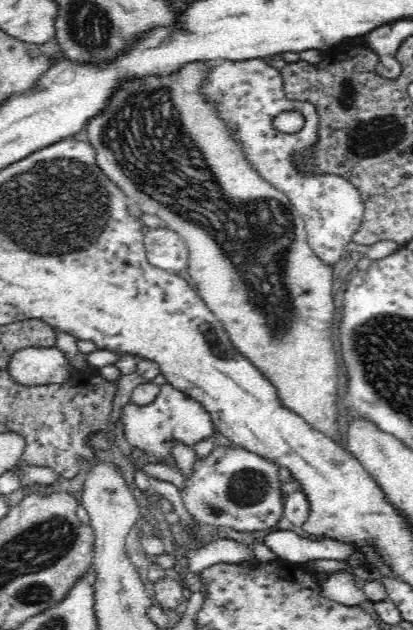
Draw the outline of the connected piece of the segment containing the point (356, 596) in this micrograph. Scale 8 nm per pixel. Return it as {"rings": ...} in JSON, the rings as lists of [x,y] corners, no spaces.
{"rings":[[[333,572],[319,585],[320,593],[332,602],[345,607],[360,607],[368,599],[361,588],[361,583],[356,583],[356,577],[350,572]]]}

